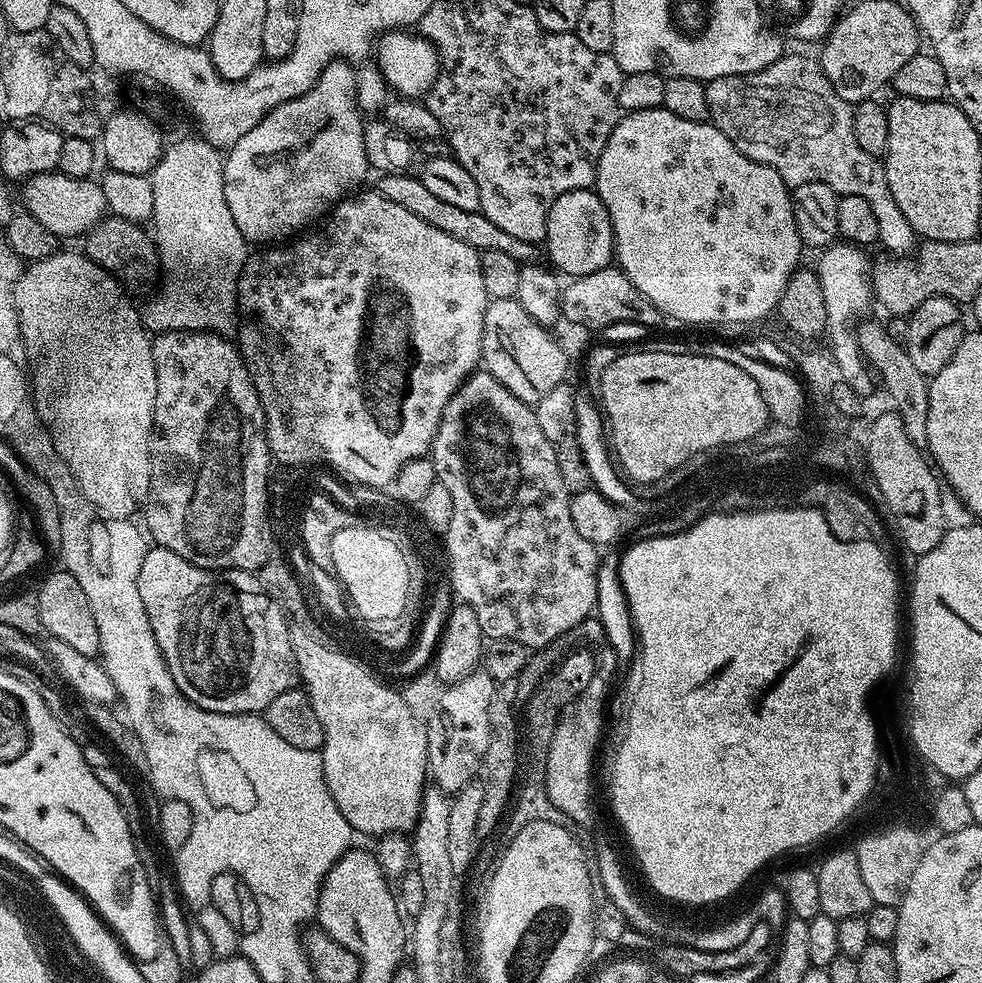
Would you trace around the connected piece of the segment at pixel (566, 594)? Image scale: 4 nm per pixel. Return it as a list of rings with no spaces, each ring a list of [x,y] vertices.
[[[487,370],[473,372],[450,398],[440,419],[436,437],[432,439],[430,458],[434,462],[438,483],[450,490],[450,498],[454,502],[454,518],[450,518],[448,531],[442,536],[442,544],[448,555],[452,590],[457,601],[470,605],[474,614],[478,614],[478,626],[482,626],[489,641],[509,640],[520,643],[527,650],[535,650],[554,642],[558,634],[566,634],[566,630],[578,626],[593,615],[596,606],[596,575],[602,556],[597,545],[586,542],[586,538],[578,534],[574,518],[570,518],[572,496],[566,482],[562,482],[562,470],[558,470],[555,443],[548,441],[545,434],[542,434],[536,413],[529,405],[514,398],[514,394],[510,394],[510,390],[506,390],[506,386],[502,386],[502,382],[498,382],[498,378],[494,378]]]

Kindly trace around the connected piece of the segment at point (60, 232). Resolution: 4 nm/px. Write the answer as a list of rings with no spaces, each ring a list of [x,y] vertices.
[[[58,170],[30,176],[23,181],[26,210],[57,238],[80,236],[92,231],[109,211],[106,195],[95,179],[70,178]]]

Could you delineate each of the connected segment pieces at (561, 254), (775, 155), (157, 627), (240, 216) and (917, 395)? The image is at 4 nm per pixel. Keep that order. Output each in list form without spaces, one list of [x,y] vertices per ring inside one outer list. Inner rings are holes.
[[[579,188],[559,196],[548,211],[543,243],[548,244],[551,267],[565,277],[594,274],[594,270],[609,267],[614,260],[612,223],[599,194],[592,188]]]
[[[785,54],[779,56],[770,66],[766,66],[757,72],[751,72],[745,76],[727,76],[726,78],[707,81],[704,84],[704,89],[706,90],[706,102],[708,103],[708,114],[711,123],[715,124],[718,130],[722,130],[722,134],[726,134],[726,138],[730,138],[730,142],[734,142],[734,146],[738,146],[738,150],[742,154],[746,154],[746,158],[778,170],[778,174],[787,182],[789,189],[802,186],[802,182],[826,182],[826,186],[833,188],[839,197],[857,196],[865,200],[874,209],[874,215],[878,218],[878,230],[880,231],[878,244],[879,247],[882,246],[888,251],[885,253],[892,256],[908,256],[911,253],[911,248],[913,247],[913,251],[917,247],[918,237],[916,232],[910,226],[910,222],[906,222],[906,217],[903,216],[902,210],[898,210],[898,202],[894,202],[894,194],[890,194],[890,186],[886,182],[883,163],[877,157],[866,154],[866,150],[862,150],[862,146],[858,146],[858,138],[854,138],[853,105],[848,104],[842,98],[838,98],[838,94],[832,89],[830,82],[826,78],[826,74],[813,57],[811,60],[808,56]]]
[[[159,546],[149,547],[146,558],[142,558],[142,570],[138,570],[136,581],[142,606],[146,606],[146,618],[150,618],[150,630],[154,630],[154,638],[174,682],[178,682],[178,690],[200,708],[226,714],[260,714],[274,698],[297,687],[298,669],[292,653],[289,617],[277,601],[276,605],[268,597],[260,578],[242,570],[215,572],[199,568],[174,554],[174,550]]]
[[[331,60],[326,66],[326,70],[322,70],[318,82],[310,90],[306,90],[306,94],[302,94],[293,100],[282,102],[274,110],[270,110],[266,114],[266,118],[262,118],[262,122],[258,122],[258,126],[254,126],[254,130],[249,130],[247,134],[238,139],[238,142],[232,148],[227,149],[224,156],[226,206],[230,206],[230,214],[234,218],[234,223],[238,226],[238,230],[242,230],[245,241],[249,245],[272,246],[277,242],[287,241],[289,238],[303,233],[305,231],[303,228],[307,224],[314,223],[319,216],[327,217],[341,200],[345,199],[353,190],[361,187],[359,184],[370,175],[366,142],[364,141],[365,123],[365,117],[362,115],[360,107],[356,104],[356,68],[346,60]]]
[[[865,319],[857,323],[855,327],[856,341],[860,347],[865,361],[877,368],[878,377],[887,388],[887,399],[891,407],[902,418],[906,426],[906,434],[915,444],[927,445],[926,418],[928,417],[928,380],[910,362],[910,354],[907,347],[900,340],[890,338],[887,327],[881,322]]]

